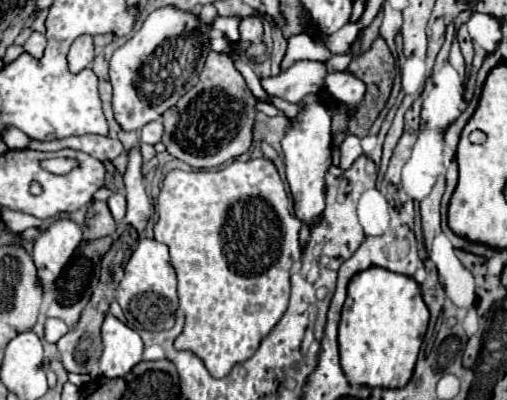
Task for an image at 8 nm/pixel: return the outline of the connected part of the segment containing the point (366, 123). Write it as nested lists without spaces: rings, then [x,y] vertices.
[[[376,38],[374,44],[372,44],[372,48],[370,48],[368,52],[356,56],[356,58],[350,62],[348,70],[354,70],[354,74],[358,74],[358,78],[362,78],[362,82],[366,82],[368,90],[366,90],[366,98],[364,98],[362,106],[358,108],[358,112],[356,112],[352,118],[346,116],[346,108],[344,108],[342,104],[332,106],[332,136],[334,136],[332,164],[336,164],[336,166],[340,164],[340,148],[338,148],[338,146],[340,146],[342,138],[344,138],[348,132],[350,132],[350,134],[356,134],[356,136],[366,136],[368,130],[370,130],[370,126],[374,124],[376,116],[378,116],[380,110],[384,108],[384,104],[386,104],[388,96],[390,96],[390,90],[392,90],[394,76],[396,76],[396,60],[394,60],[392,52],[390,52],[390,48],[386,46],[386,42],[384,42],[382,38]]]

